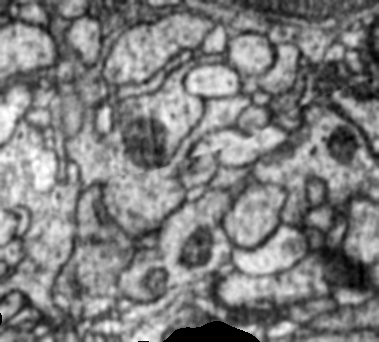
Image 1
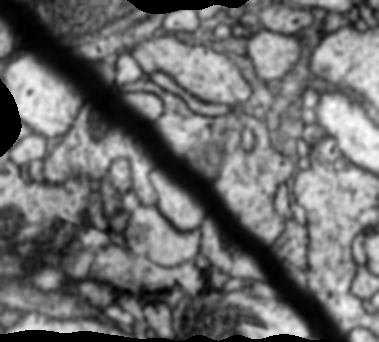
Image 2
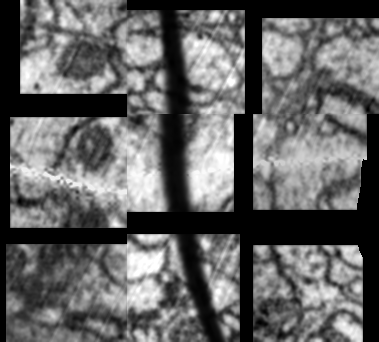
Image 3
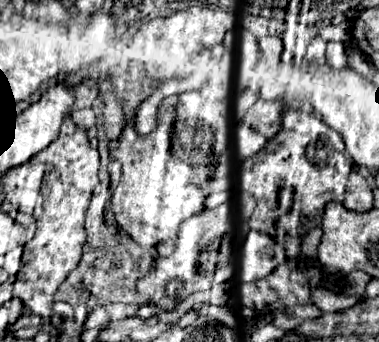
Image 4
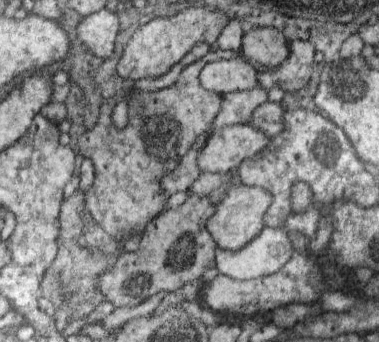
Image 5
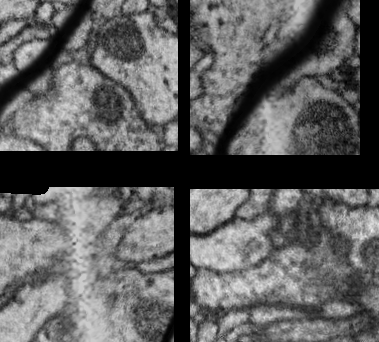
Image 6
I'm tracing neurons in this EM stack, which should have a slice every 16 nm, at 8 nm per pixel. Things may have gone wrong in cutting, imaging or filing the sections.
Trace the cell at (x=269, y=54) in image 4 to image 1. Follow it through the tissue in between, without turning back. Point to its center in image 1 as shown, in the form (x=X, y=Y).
(x=281, y=77)

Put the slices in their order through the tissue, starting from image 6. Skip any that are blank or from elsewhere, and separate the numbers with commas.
6, 3, 2, 5, 1, 4

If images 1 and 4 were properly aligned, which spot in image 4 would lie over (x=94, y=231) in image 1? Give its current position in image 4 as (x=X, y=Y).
(x=102, y=238)

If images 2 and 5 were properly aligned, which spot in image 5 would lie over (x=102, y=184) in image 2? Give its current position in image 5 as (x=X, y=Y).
(x=319, y=206)

